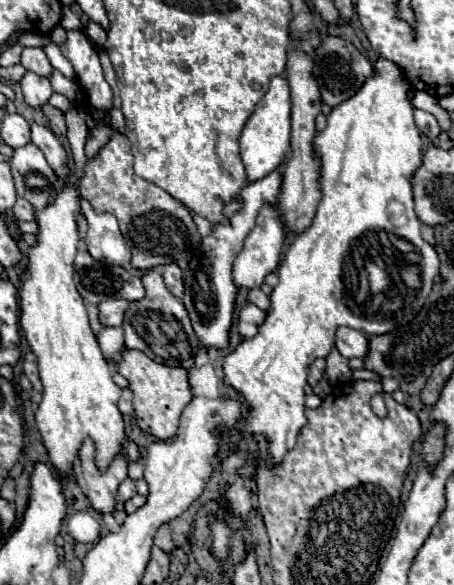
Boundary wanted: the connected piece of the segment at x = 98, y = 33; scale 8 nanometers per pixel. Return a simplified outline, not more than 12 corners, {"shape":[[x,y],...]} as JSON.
{"shape":[[88,22],[84,32],[94,46],[104,44],[106,30],[96,22]]}

